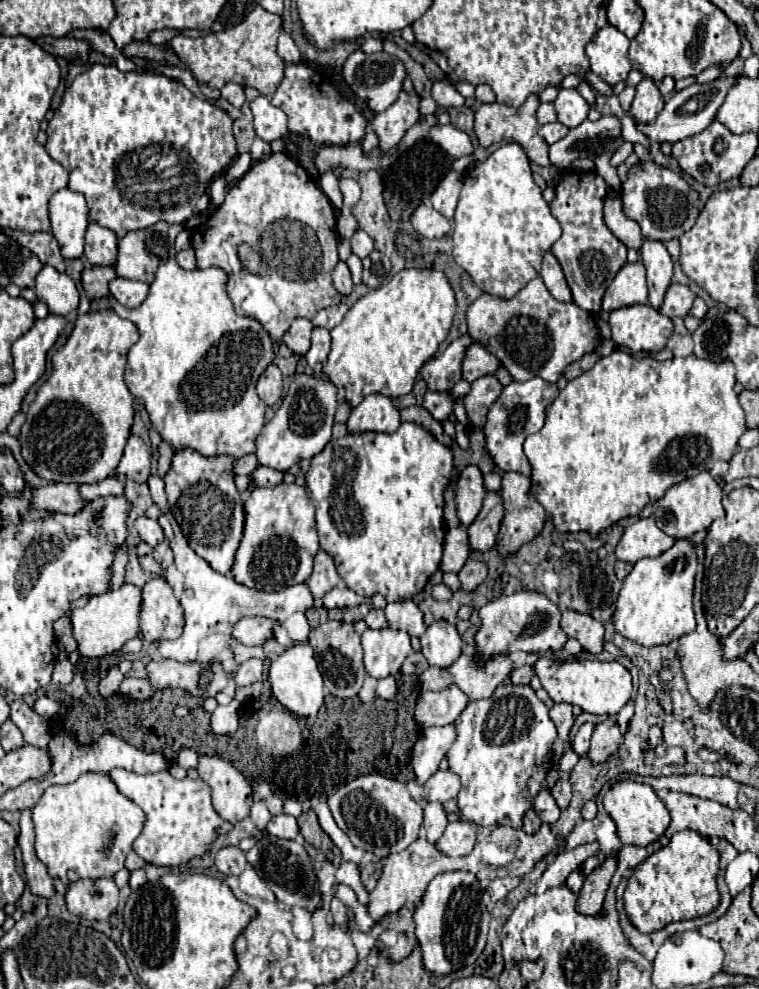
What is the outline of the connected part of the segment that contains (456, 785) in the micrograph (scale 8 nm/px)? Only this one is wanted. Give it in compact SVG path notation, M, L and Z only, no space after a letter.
M446 769L446 771L434 773L428 779L426 787L428 787L428 795L426 795L428 801L442 801L444 803L444 801L454 799L458 795L462 783L460 783L458 775L454 775L454 771Z

